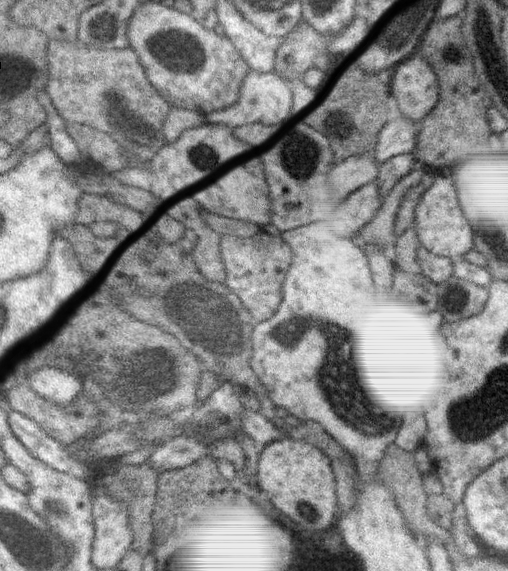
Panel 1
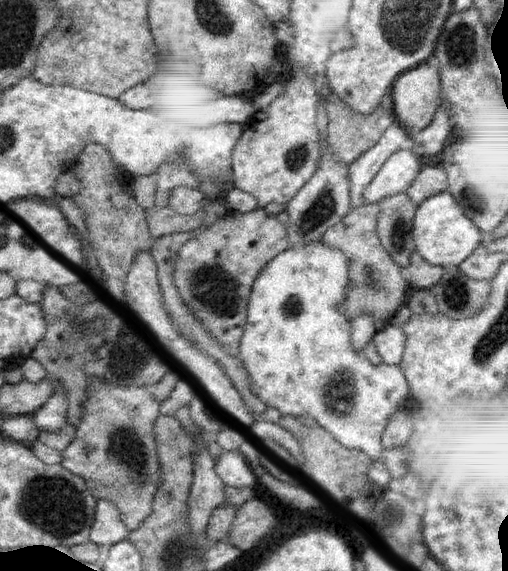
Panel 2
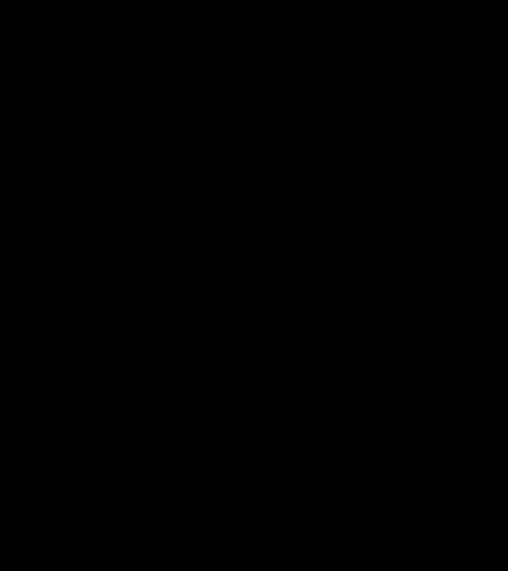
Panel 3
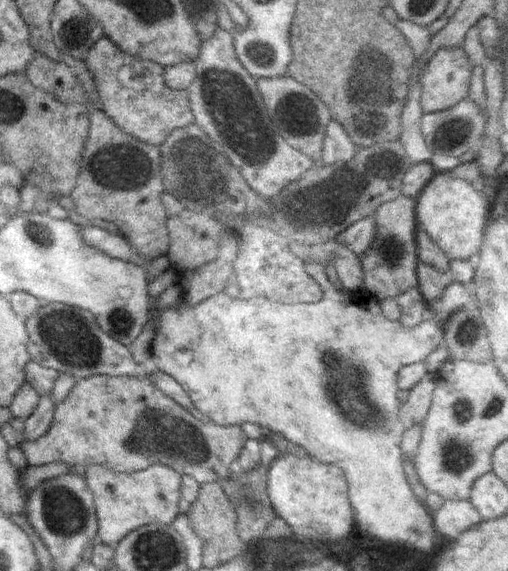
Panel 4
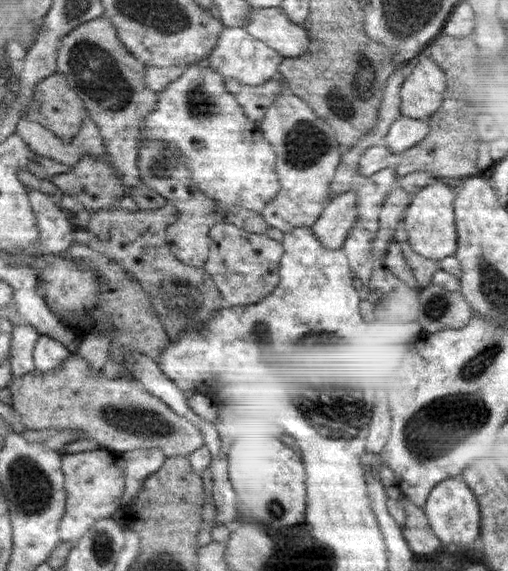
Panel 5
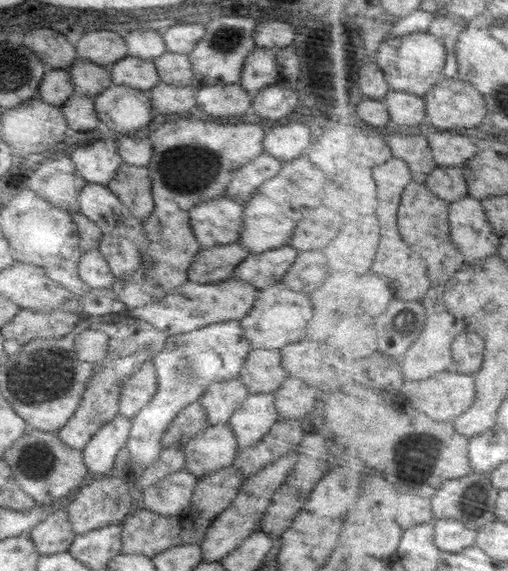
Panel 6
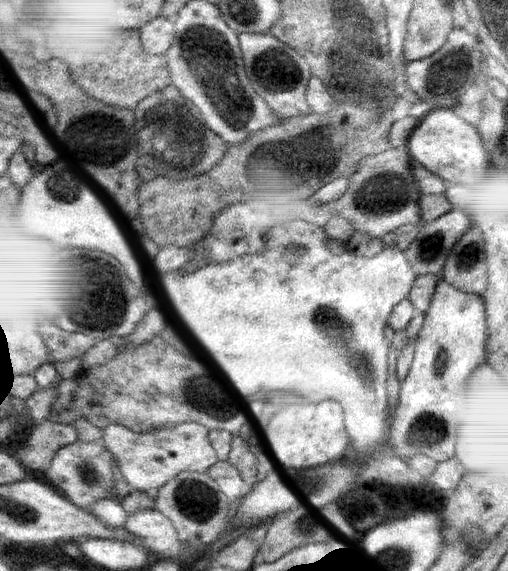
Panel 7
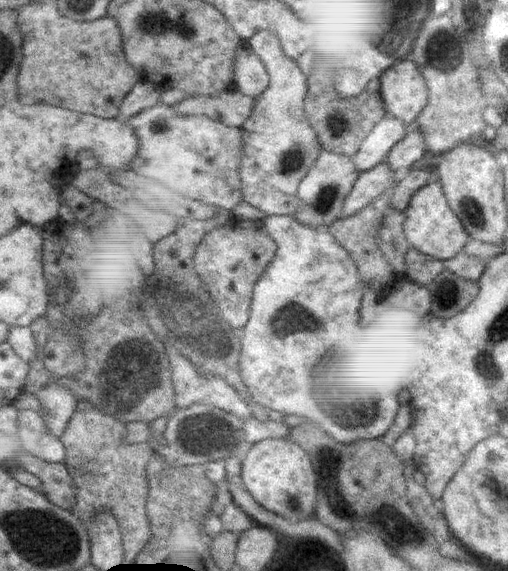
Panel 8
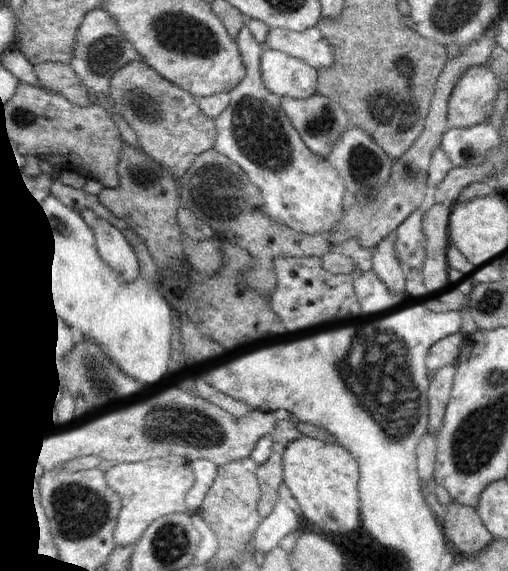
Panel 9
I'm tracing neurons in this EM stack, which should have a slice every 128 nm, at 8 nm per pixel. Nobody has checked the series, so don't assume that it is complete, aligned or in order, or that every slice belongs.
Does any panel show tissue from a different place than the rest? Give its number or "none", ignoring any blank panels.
6

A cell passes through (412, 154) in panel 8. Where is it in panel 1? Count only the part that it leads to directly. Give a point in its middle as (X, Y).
(392, 173)

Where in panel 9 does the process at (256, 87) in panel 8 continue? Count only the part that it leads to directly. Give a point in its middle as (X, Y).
(287, 77)

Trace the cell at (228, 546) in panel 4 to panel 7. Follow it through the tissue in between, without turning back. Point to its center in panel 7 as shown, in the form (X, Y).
(241, 456)

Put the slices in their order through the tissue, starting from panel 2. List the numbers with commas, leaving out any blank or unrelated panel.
2, 8, 1, 5, 9, 4, 7

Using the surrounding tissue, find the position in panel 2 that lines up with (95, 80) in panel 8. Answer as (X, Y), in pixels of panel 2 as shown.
(112, 61)

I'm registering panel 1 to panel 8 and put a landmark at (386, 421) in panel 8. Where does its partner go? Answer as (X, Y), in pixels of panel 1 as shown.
(401, 424)

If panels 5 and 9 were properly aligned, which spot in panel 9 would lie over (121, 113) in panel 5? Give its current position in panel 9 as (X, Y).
(167, 143)

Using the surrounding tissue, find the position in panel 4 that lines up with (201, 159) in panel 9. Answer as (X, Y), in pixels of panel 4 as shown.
(176, 138)

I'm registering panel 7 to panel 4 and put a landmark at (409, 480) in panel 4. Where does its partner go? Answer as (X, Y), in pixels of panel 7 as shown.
(398, 428)

